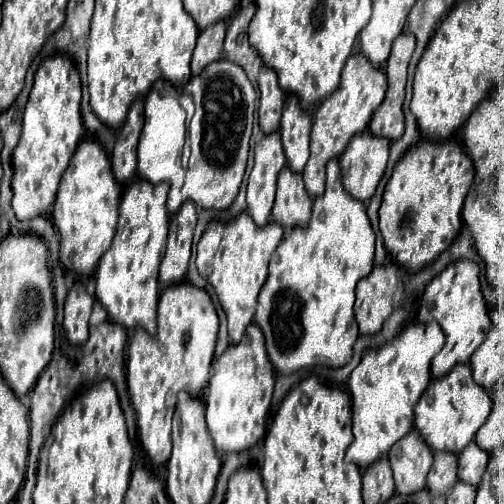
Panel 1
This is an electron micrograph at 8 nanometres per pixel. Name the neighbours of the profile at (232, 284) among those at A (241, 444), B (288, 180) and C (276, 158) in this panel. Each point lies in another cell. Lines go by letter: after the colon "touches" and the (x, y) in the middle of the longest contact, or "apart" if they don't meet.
A: touches (242, 336)
B: touches (279, 224)
C: touches (254, 222)

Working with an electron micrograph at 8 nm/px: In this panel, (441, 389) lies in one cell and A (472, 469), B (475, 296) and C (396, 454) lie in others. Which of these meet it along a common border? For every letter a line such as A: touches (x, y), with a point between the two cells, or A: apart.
A: touches (465, 446)
B: touches (450, 370)
C: touches (423, 439)

